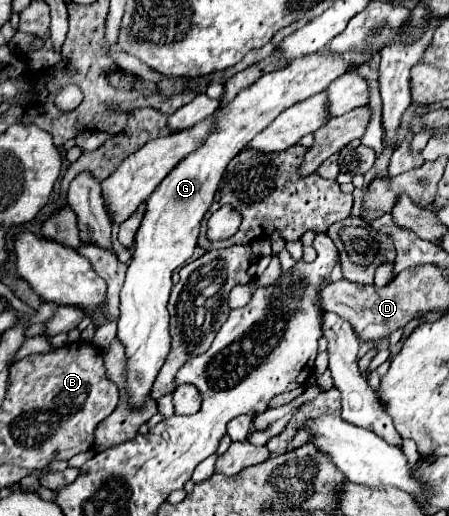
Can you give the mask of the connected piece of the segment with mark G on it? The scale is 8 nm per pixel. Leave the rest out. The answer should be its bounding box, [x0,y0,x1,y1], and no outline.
[117,29,401,401]

